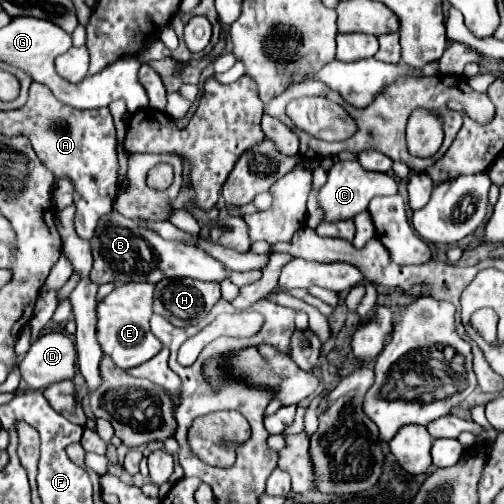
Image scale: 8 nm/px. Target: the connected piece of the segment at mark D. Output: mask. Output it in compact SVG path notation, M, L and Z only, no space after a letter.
M62 332L40 336L22 360L20 374L34 390L44 390L54 382L72 380L76 374L76 348L72 340Z

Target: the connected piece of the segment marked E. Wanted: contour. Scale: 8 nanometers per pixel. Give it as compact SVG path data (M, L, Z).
M148 282L122 284L122 286L116 286L98 304L98 322L96 322L98 344L102 352L112 356L112 360L124 370L148 362L162 350L162 342L150 330L152 292L154 292L154 286Z

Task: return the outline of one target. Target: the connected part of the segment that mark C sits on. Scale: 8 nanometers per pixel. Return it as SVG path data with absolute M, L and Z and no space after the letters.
M356 160L352 162L334 162L334 166L328 172L328 182L322 186L318 194L318 202L326 214L326 222L338 222L354 218L356 214L364 212L372 198L376 196L392 196L398 192L398 184L390 174L384 172L370 172L360 168Z

